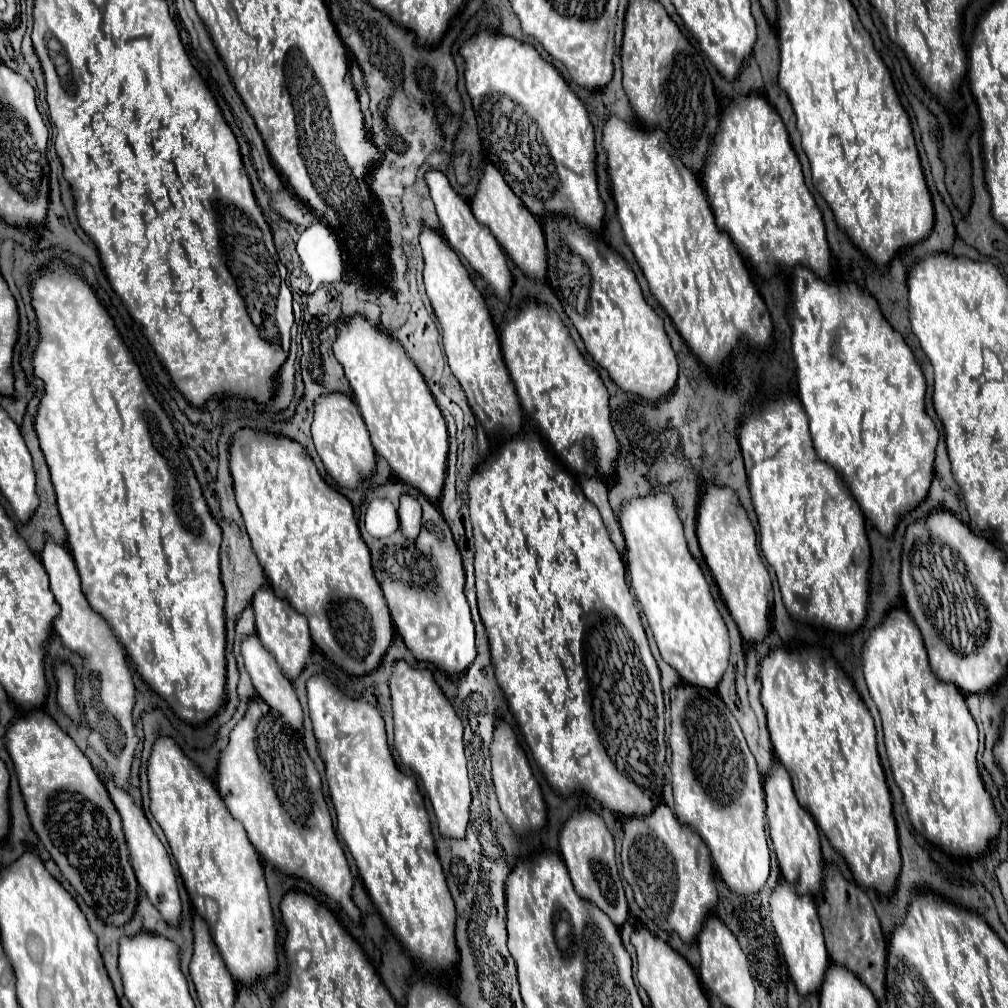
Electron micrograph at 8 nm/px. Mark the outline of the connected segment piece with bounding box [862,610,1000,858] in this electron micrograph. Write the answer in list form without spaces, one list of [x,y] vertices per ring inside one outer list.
[[[892,610],[888,618],[876,626],[862,650],[862,670],[882,718],[884,744],[892,766],[894,780],[904,796],[904,806],[912,826],[932,844],[940,846],[950,856],[980,856],[1000,834],[1000,814],[994,808],[992,796],[978,772],[978,730],[964,702],[962,692],[948,682],[938,680],[928,664],[922,634],[914,620],[904,610]]]

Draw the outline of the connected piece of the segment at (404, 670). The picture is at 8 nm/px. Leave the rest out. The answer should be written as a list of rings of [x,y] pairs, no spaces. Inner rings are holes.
[[[398,660],[390,678],[390,690],[394,712],[394,748],[398,750],[404,766],[412,768],[420,776],[436,812],[440,834],[460,840],[466,836],[470,808],[462,720],[434,682],[430,670],[418,670],[408,662]]]

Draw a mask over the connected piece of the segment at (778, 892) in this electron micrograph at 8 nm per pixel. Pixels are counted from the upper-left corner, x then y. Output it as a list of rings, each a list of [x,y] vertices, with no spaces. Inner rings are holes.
[[[780,880],[780,886],[776,886],[776,890],[772,892],[772,898],[770,898],[770,918],[772,918],[774,930],[778,934],[782,952],[786,956],[784,960],[788,964],[788,972],[790,972],[792,982],[796,984],[796,990],[800,994],[818,992],[818,986],[822,984],[822,978],[830,964],[830,958],[826,952],[822,926],[820,926],[816,904],[814,904],[812,896],[798,896],[794,886]]]

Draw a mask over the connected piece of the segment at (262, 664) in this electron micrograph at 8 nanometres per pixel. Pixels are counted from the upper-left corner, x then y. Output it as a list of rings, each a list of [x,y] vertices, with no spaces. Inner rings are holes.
[[[256,634],[244,638],[242,656],[244,656],[246,670],[252,678],[252,684],[256,692],[262,696],[262,700],[266,700],[272,708],[276,708],[294,730],[300,730],[302,728],[302,706],[296,698],[296,692],[290,680],[286,680],[286,676],[282,674],[274,656],[270,656],[264,650]]]

